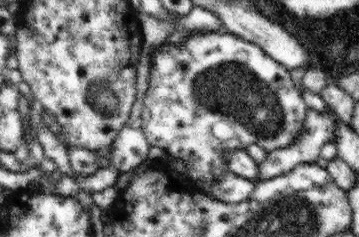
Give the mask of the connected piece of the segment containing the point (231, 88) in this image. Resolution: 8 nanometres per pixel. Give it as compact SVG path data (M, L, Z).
M198 31L197 34L191 34L183 44L174 46L174 44L162 43L155 54L153 54L153 60L150 66L150 75L148 76L148 88L143 97L143 108L141 108L141 120L142 131L145 133L146 139L151 147L159 147L165 149L169 156L172 158L178 158L186 170L186 175L191 178L195 183L207 184L211 180L217 180L221 178L223 174L229 174L231 169L225 161L223 154L229 152L229 150L246 150L251 144L260 146L263 150L269 152L277 150L278 148L286 147L292 143L292 140L300 133L303 129L303 122L305 122L305 116L307 116L307 104L303 100L300 89L295 86L295 83L290 77L290 70L283 66L280 62L270 58L259 46L236 36L235 34L226 33L219 34L215 32L204 32Z

